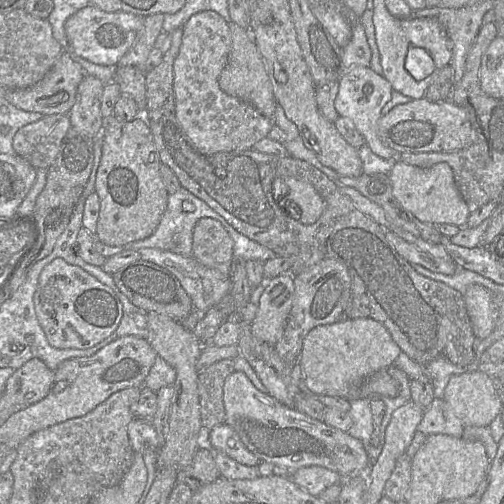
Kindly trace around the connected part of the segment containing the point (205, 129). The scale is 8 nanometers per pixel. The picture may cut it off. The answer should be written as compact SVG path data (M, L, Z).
M205 10L192 15L182 28L182 42L173 64L174 113L177 121L192 145L203 154L252 149L255 143L268 136L274 122L260 114L251 104L226 94L219 87L219 76L231 49L228 23L217 12Z

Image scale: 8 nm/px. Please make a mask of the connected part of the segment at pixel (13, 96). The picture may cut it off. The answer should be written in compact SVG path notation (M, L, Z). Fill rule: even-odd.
M62 52L52 69L35 85L18 90L5 91L5 98L15 107L26 112L52 114L68 114L76 101L77 89L86 73L77 62L73 61L68 52Z

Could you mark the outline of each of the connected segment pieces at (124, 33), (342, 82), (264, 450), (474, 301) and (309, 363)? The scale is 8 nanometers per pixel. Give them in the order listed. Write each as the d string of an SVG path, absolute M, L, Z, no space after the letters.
M90 4L67 19L65 33L76 55L95 64L116 67L120 58L135 42L144 17L127 12L106 12Z
M353 66L343 73L339 79L339 91L334 106L338 114L348 118L363 135L366 144L377 156L389 159L397 151L386 146L377 134L377 123L382 116L382 108L391 99L393 88L390 82L376 73L370 66Z
M233 371L225 379L223 402L225 424L236 431L245 447L260 462L283 466L291 471L306 466L322 466L343 478L364 473L370 467L367 453L359 439L262 393L244 372Z
M472 284L463 298L475 337L486 338L493 331L498 317L493 293L479 284Z
M371 318L343 319L317 326L304 338L299 365L306 387L316 394L353 400L354 389L371 374L387 369L401 353L390 332Z

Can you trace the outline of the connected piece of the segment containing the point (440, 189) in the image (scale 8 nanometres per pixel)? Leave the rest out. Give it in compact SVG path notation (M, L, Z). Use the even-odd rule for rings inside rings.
M399 159L390 172L390 180L395 198L420 221L433 225L466 225L470 211L455 184L453 170L447 163L420 168Z

